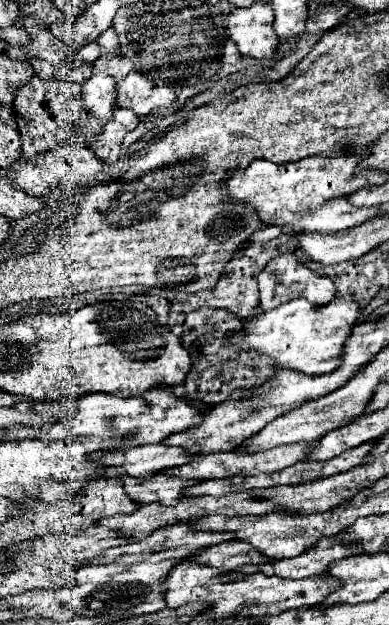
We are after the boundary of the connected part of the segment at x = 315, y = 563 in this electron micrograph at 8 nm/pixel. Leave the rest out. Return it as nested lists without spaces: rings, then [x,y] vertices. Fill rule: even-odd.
[[[336,537],[332,539],[318,539],[318,543],[306,551],[304,555],[298,555],[294,559],[274,559],[268,563],[260,563],[258,569],[264,575],[280,575],[280,577],[288,577],[288,579],[304,579],[304,577],[312,577],[312,575],[320,575],[330,561],[336,559],[344,559],[350,557],[354,553],[360,553],[358,547],[346,547],[340,541],[336,541]]]

